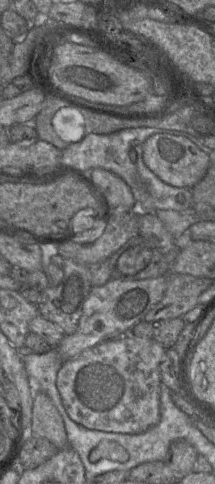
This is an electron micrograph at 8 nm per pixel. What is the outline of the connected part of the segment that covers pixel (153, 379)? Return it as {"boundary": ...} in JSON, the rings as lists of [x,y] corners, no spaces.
{"boundary":[[[129,334],[104,340],[76,357],[63,362],[57,373],[56,386],[68,416],[92,430],[123,434],[140,434],[160,421],[160,364],[165,348],[155,340]]]}

